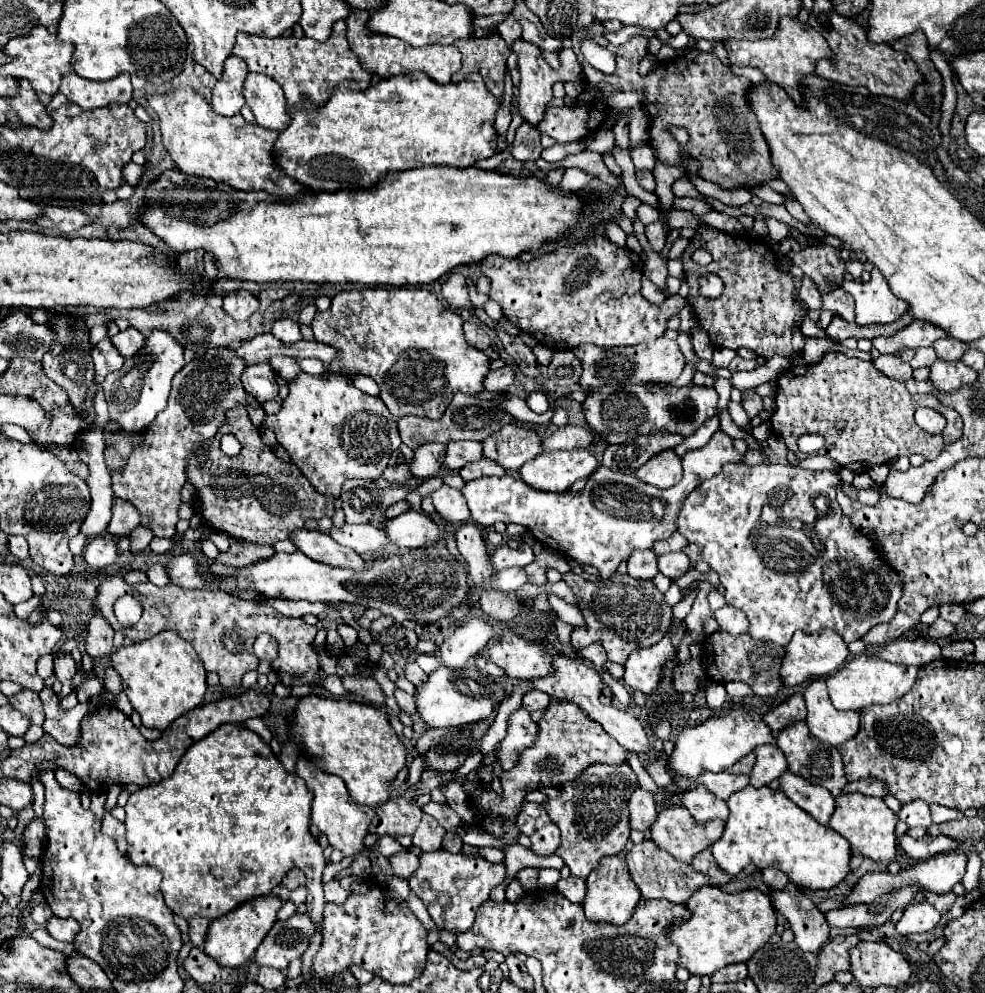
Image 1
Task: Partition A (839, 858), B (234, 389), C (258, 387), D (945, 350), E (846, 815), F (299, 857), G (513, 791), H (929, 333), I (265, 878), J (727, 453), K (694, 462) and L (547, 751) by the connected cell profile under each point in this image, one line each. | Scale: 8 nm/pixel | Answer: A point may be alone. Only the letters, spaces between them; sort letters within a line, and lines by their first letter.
A
B
C
D
E
F I
G L
H
J K

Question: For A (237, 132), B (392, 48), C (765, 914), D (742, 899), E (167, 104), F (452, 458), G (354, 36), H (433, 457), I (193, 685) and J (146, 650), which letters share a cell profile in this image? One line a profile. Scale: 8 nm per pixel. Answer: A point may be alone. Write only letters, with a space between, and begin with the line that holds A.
A E
B G
C D
F
H
I J

